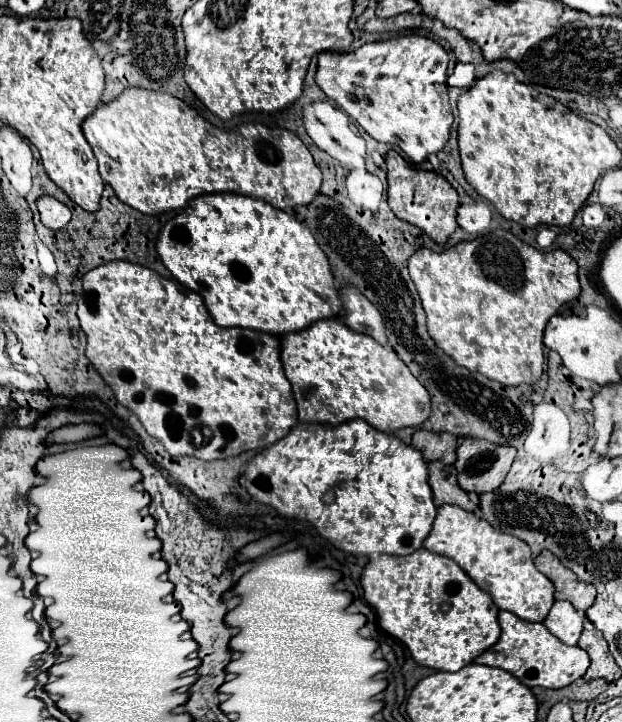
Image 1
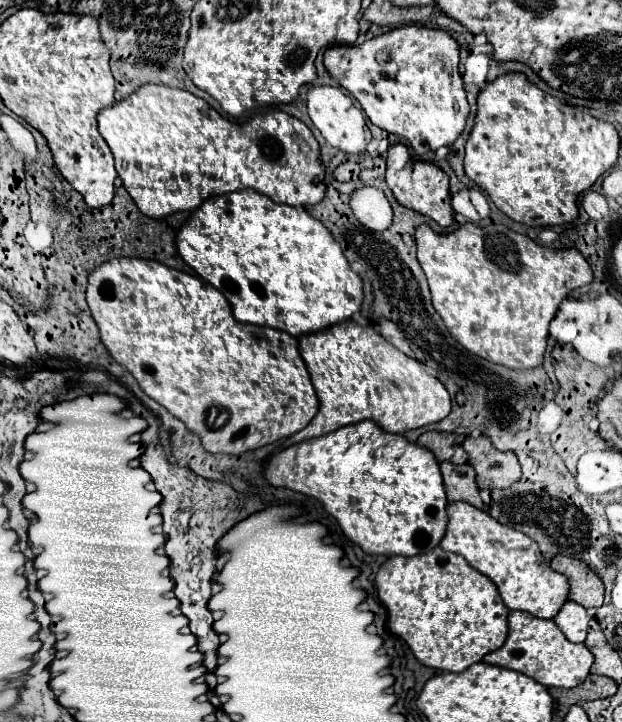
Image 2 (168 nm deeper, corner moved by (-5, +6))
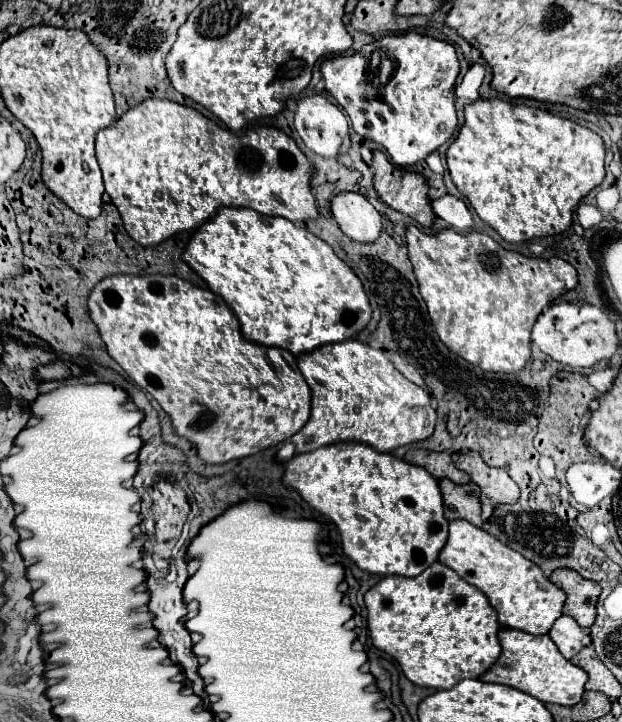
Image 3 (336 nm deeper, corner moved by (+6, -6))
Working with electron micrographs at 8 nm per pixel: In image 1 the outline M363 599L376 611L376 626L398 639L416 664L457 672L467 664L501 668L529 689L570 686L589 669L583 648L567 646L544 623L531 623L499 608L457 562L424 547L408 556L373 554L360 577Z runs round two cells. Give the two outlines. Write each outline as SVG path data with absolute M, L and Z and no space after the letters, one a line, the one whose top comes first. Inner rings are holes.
M424 547L408 556L373 554L360 577L363 599L376 611L376 626L398 639L416 664L433 671L457 672L494 646L501 635L499 608L490 595L480 590L457 562Z
M501 610L498 614L501 628L499 640L489 650L483 651L474 663L501 668L507 671L529 689L542 687L559 689L570 686L578 678L583 677L589 669L590 658L583 648L567 646L559 638L551 634L544 623L531 623L515 616L511 612Z

